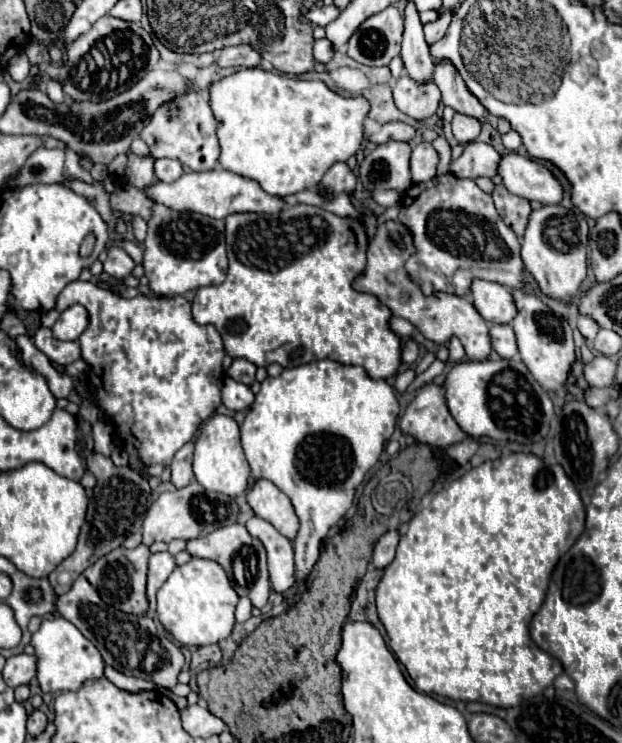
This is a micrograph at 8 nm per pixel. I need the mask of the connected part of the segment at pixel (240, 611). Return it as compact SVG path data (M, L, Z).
M240 598L238 606L236 606L236 620L238 622L246 622L252 616L252 602L250 598Z

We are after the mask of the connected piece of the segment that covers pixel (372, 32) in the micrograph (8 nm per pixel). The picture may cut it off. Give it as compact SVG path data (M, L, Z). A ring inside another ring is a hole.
M394 6L366 18L348 40L348 56L366 66L388 66L400 54L402 16Z

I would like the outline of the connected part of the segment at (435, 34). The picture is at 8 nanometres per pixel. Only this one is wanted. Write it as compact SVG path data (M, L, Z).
M444 10L436 22L424 26L424 38L426 38L428 46L432 46L434 42L438 42L444 36L444 32L450 24L450 18L452 18L452 10Z

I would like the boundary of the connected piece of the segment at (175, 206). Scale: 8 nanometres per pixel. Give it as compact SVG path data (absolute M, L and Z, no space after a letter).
M214 168L206 172L186 172L176 182L158 182L144 190L154 202L164 204L176 212L196 212L206 214L208 218L224 220L230 214L244 214L244 212L256 212L256 214L280 214L288 204L280 196L266 194L258 182L244 178L240 174L228 172L224 168Z

